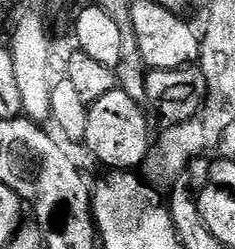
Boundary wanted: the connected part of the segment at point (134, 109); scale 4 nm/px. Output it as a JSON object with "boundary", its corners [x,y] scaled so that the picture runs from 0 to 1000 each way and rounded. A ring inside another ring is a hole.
{"boundary":[[[511,353],[455,369],[455,386],[421,386],[374,430],[366,466],[366,538],[357,594],[383,602],[438,663],[464,667],[481,691],[549,691],[621,647],[643,598],[643,538],[626,514],[634,490],[617,478],[604,414],[540,386]]]}

